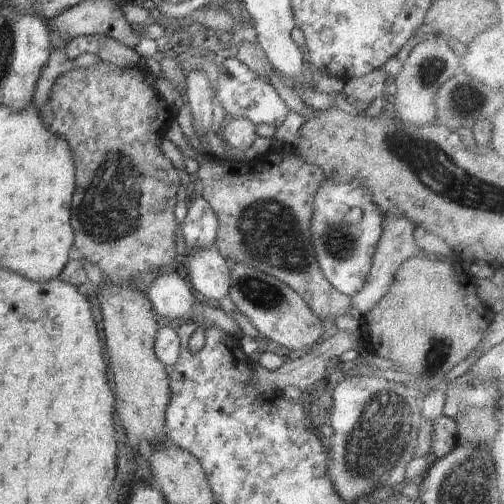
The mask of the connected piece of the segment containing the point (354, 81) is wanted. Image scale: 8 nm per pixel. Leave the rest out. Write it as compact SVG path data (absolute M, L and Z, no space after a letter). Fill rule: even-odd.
M383 68L373 70L361 77L351 78L345 82L343 96L350 96L362 102L371 103L385 93L388 75Z

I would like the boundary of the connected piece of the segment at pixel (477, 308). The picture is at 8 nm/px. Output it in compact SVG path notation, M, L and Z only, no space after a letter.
M422 252L414 258L405 260L396 271L390 288L380 300L369 310L362 324L370 326L368 340L372 340L372 350L378 356L393 358L392 369L414 375L414 381L406 383L416 390L416 395L426 396L436 387L443 386L443 378L460 362L479 346L483 330L488 328L492 313L482 308L476 296L466 296L468 277L464 277L447 261L434 256L434 253Z

